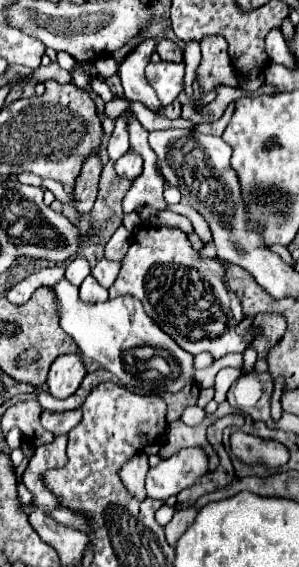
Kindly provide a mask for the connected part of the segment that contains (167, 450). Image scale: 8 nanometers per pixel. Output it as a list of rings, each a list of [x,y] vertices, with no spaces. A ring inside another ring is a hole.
[[[223,402],[223,404],[219,404],[217,412],[209,414],[209,416],[207,416],[201,424],[197,424],[197,426],[187,426],[187,424],[183,424],[181,420],[171,422],[171,424],[167,426],[167,444],[159,450],[159,456],[161,456],[161,458],[169,458],[169,456],[173,456],[175,452],[179,452],[181,448],[201,446],[201,448],[209,454],[209,464],[219,464],[217,452],[215,452],[213,446],[209,444],[205,432],[207,432],[207,428],[209,428],[215,420],[223,418],[223,416],[229,414],[229,412],[231,412],[231,406],[229,406],[227,402]]]

